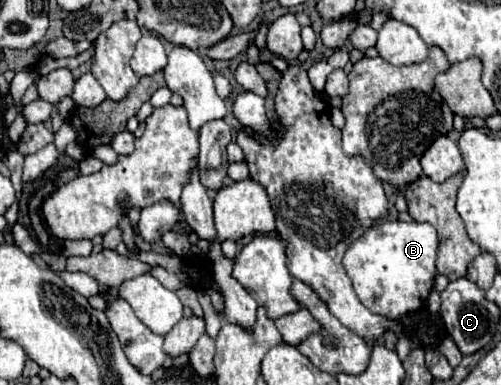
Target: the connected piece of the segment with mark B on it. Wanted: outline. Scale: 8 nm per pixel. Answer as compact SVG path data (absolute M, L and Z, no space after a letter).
M385 221L371 227L363 239L357 239L343 257L343 267L353 281L359 301L373 313L397 319L425 305L433 279L437 275L437 231L429 223Z

